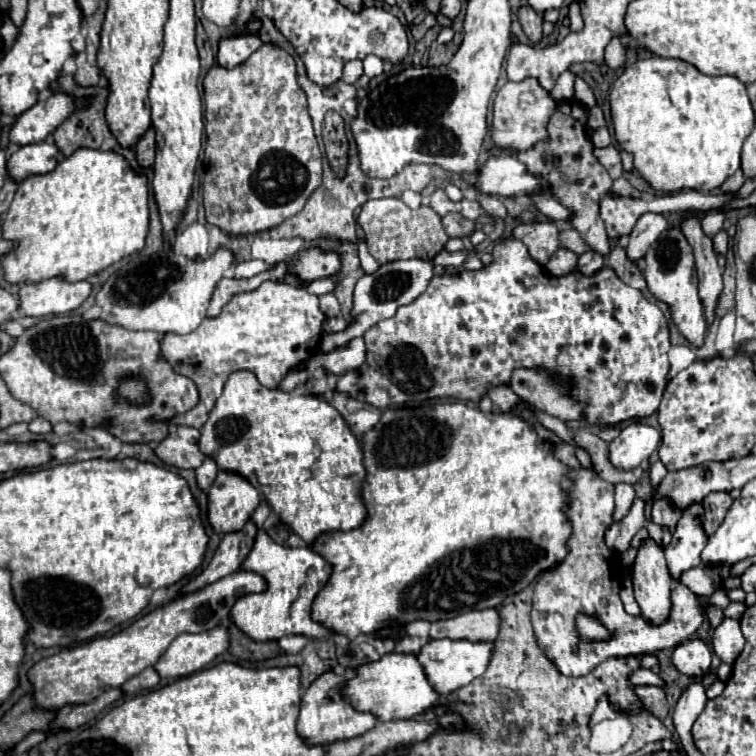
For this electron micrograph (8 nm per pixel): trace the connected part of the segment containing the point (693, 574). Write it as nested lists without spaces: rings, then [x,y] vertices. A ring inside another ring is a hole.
[[[691,568],[691,570],[687,570],[681,576],[681,582],[685,586],[689,586],[695,594],[703,596],[703,598],[709,598],[717,590],[717,584],[719,584],[719,580],[711,572],[707,572],[705,568]]]

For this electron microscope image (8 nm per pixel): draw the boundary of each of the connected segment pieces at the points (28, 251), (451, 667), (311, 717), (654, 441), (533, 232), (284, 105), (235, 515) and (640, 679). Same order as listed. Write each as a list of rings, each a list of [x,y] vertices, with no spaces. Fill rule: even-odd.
[[[79,148],[77,152],[73,152],[71,156],[63,158],[57,168],[49,174],[41,174],[41,176],[29,176],[25,178],[17,192],[15,198],[11,202],[9,212],[5,214],[3,220],[3,236],[7,240],[15,240],[15,250],[11,254],[7,254],[1,262],[3,262],[3,272],[5,272],[5,280],[11,284],[19,284],[19,282],[41,282],[53,276],[65,276],[69,282],[77,282],[77,280],[87,280],[89,276],[109,268],[111,264],[119,262],[121,258],[139,252],[145,246],[145,238],[149,232],[149,188],[147,188],[147,176],[139,174],[131,168],[131,164],[117,152],[103,152],[103,150],[93,150],[93,148]]]
[[[429,640],[421,652],[419,652],[419,662],[425,668],[425,674],[429,682],[439,690],[439,692],[451,692],[461,686],[467,686],[473,678],[481,676],[487,666],[489,658],[493,656],[493,642],[471,642],[471,640]]]
[[[349,668],[343,674],[335,674],[333,670],[323,672],[321,676],[317,676],[311,686],[305,690],[303,694],[303,702],[301,702],[301,714],[299,714],[299,722],[297,722],[297,732],[311,744],[331,744],[337,740],[345,740],[345,738],[353,738],[353,736],[361,736],[367,730],[371,730],[377,724],[377,716],[373,716],[371,712],[359,712],[351,706],[351,702],[341,694],[343,684],[347,684],[351,678],[355,678],[355,670]],[[331,690],[335,690],[335,698],[331,698]]]
[[[633,422],[609,444],[611,464],[623,470],[643,466],[649,456],[659,448],[661,432],[649,424]]]
[[[533,222],[533,224],[519,224],[513,230],[513,238],[521,240],[531,258],[535,262],[541,262],[541,266],[547,264],[547,260],[557,252],[559,248],[559,230],[555,222]]]
[[[265,42],[257,52],[253,52],[249,56],[249,60],[233,70],[221,68],[221,66],[213,66],[205,80],[203,80],[203,90],[205,90],[205,134],[207,134],[207,146],[205,146],[205,176],[203,176],[203,206],[207,212],[207,222],[209,224],[217,224],[223,232],[227,234],[253,234],[253,232],[261,232],[261,230],[269,230],[277,224],[281,224],[285,218],[297,214],[303,210],[307,198],[311,196],[311,192],[321,186],[321,174],[323,174],[323,166],[321,166],[321,150],[317,146],[317,138],[313,132],[313,124],[311,124],[311,116],[307,110],[307,96],[301,90],[301,86],[297,84],[297,68],[295,68],[295,60],[291,54],[287,54],[281,46],[273,44],[273,42]]]
[[[219,470],[209,490],[207,518],[213,530],[219,534],[241,530],[259,502],[261,494],[249,480],[245,480],[241,474]]]
[[[637,668],[633,670],[633,674],[629,674],[629,682],[639,686],[639,684],[655,684],[655,686],[663,686],[663,680],[653,674],[651,670],[643,670],[643,668]]]

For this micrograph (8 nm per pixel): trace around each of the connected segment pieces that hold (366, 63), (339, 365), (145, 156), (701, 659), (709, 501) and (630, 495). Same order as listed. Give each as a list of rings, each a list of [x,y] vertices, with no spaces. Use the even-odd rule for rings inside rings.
[[[369,54],[369,56],[363,58],[363,68],[365,68],[365,74],[369,78],[371,76],[379,76],[379,74],[383,74],[383,60],[373,56],[373,54]]]
[[[353,338],[353,342],[349,342],[345,348],[337,348],[321,356],[321,366],[335,376],[345,374],[347,370],[355,370],[363,362],[365,362],[363,338]]]
[[[149,128],[137,142],[137,160],[141,166],[151,166],[155,160],[155,130]]]
[[[687,640],[673,652],[675,668],[691,678],[701,678],[711,668],[711,650],[703,640]]]
[[[713,492],[701,500],[701,506],[705,506],[703,530],[707,532],[707,536],[711,536],[721,526],[731,504],[733,504],[733,498],[727,492]]]
[[[631,484],[615,486],[615,520],[621,520],[629,512],[633,498],[635,498],[635,490]]]

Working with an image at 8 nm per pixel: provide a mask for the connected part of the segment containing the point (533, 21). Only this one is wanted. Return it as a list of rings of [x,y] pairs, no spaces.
[[[521,6],[519,10],[517,10],[517,20],[519,20],[519,24],[521,24],[521,28],[523,28],[523,32],[533,40],[533,42],[539,42],[541,40],[541,24],[543,24],[543,18],[541,18],[541,14],[537,14],[531,6]]]

